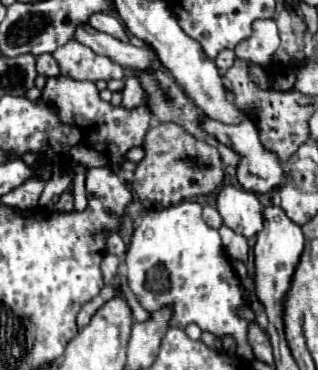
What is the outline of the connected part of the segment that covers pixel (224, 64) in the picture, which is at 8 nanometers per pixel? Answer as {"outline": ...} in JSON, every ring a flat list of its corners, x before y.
{"outline":[[223,50,223,52,219,52,219,56,215,58,215,64,217,64,219,70,229,70,229,68,233,66,233,62,235,62,233,50]]}

